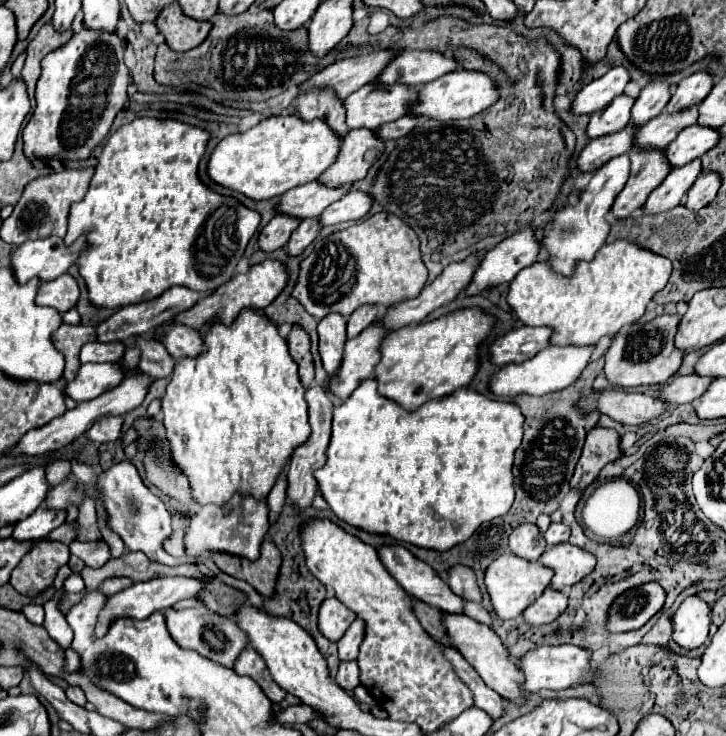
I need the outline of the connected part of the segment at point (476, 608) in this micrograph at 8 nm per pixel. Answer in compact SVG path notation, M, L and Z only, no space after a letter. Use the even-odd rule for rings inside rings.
M464 602L464 614L470 616L472 620L480 622L480 624L492 626L492 618L490 618L488 610L482 604L478 604L478 602Z

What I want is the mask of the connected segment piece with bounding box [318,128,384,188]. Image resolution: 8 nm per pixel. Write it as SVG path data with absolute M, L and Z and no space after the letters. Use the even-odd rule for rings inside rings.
M350 130L340 144L336 162L318 176L318 182L332 188L352 186L366 176L370 166L382 156L382 150L384 142L372 130Z

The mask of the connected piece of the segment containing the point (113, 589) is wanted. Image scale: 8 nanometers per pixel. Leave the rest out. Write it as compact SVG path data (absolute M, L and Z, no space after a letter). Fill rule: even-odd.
M108 578L100 584L100 592L106 596L112 596L112 594L128 588L130 584L132 584L132 580L128 580L128 578Z

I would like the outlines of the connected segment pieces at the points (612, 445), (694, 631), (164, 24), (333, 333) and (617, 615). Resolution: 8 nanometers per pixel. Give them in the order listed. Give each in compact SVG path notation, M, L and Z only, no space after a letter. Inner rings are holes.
M602 426L592 428L586 436L582 456L576 464L576 472L570 480L570 488L584 490L598 478L598 472L606 464L618 460L620 456L622 456L622 450L620 450L618 432L610 430L610 428L602 428Z
M698 596L686 598L672 618L672 640L684 648L694 650L702 646L710 630L710 606Z
M172 2L162 8L154 24L174 52L184 52L200 46L212 28L210 22L196 22L184 16L178 2Z
M328 314L318 324L318 352L322 358L322 366L326 372L330 372L330 376L336 376L340 368L346 342L346 322L348 318L342 314Z
M656 582L632 588L616 598L608 616L610 632L630 632L642 628L656 612L660 612L666 592Z

